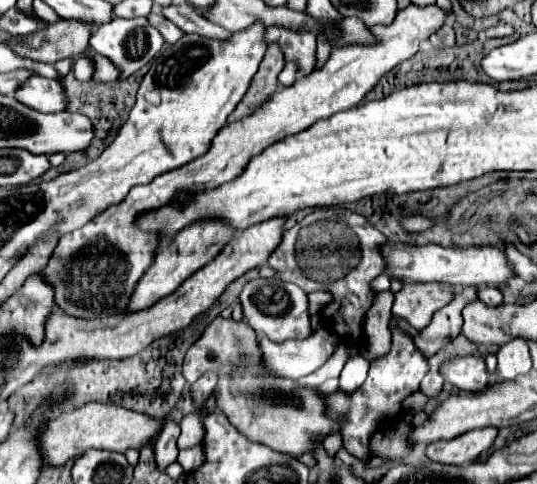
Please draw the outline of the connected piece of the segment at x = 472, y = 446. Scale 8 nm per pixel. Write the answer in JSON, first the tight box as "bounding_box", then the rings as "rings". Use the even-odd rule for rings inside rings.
{"bounding_box":[425,427,497,465],"rings":[[[493,427],[473,429],[453,439],[439,439],[429,443],[425,449],[425,457],[445,465],[465,465],[485,453],[493,445],[495,437],[497,429]]]}

